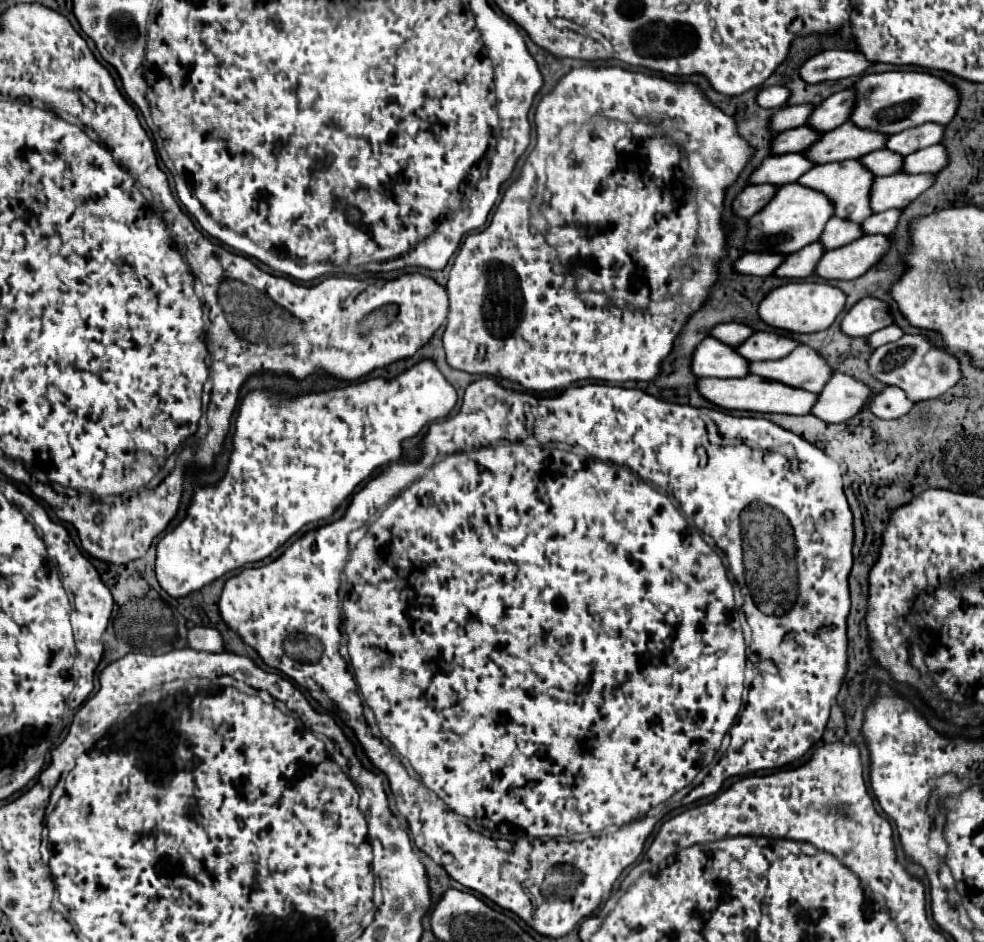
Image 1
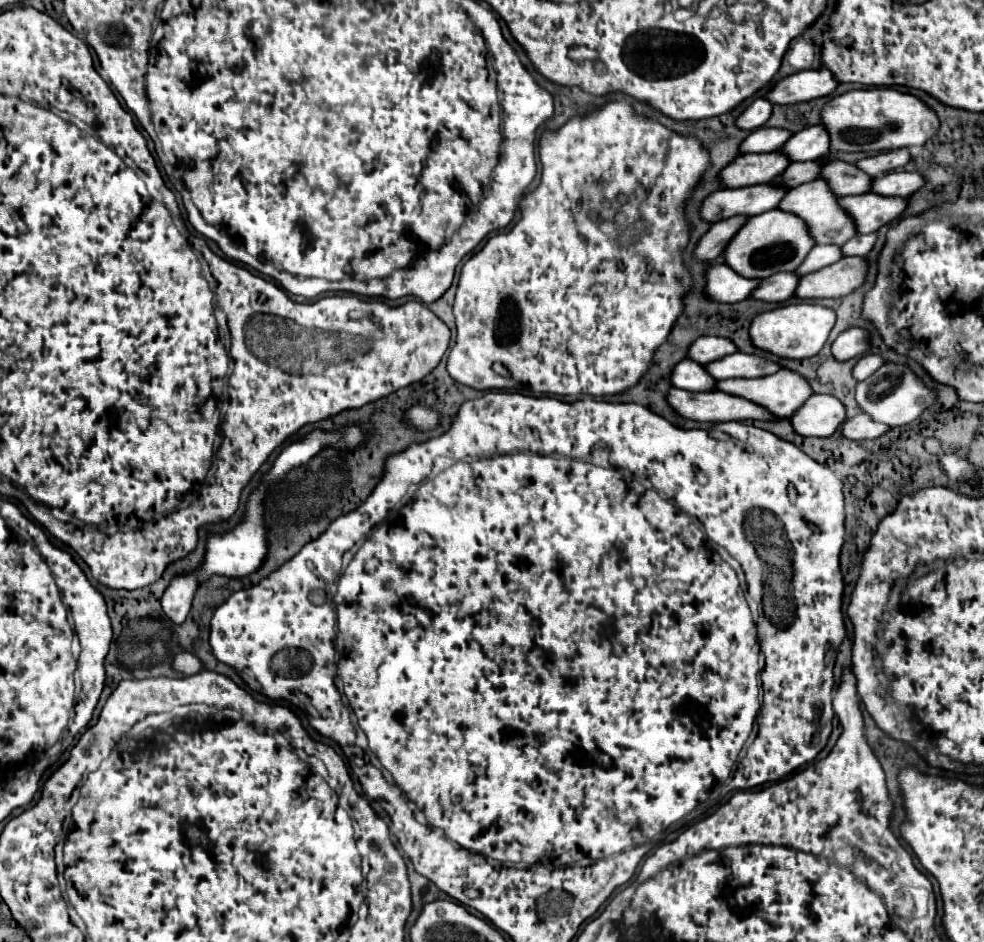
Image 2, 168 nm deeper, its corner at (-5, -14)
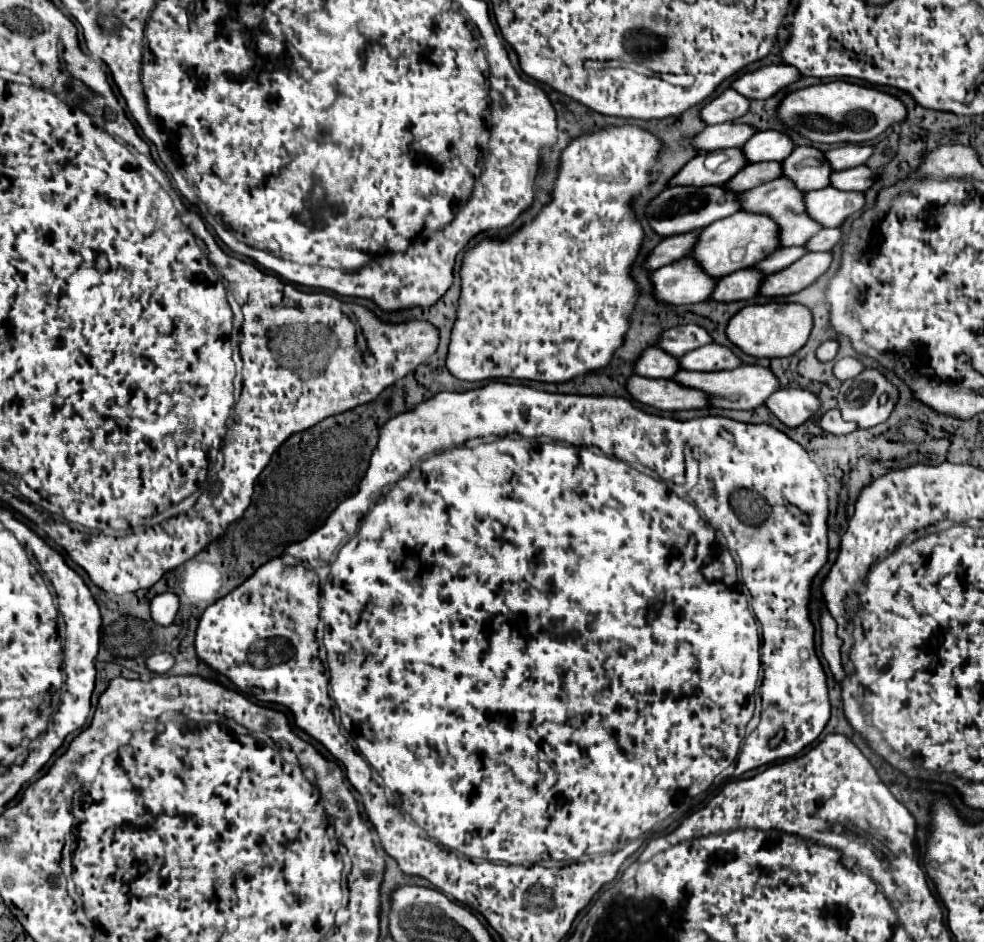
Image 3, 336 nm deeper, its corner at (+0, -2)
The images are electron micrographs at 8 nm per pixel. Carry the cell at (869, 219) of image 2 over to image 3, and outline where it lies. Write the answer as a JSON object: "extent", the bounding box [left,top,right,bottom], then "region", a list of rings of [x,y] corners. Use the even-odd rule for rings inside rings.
{"extent":[804,186,862,228],"region":[[[832,186],[822,190],[812,190],[804,194],[804,206],[808,216],[824,228],[840,226],[848,216],[862,210],[862,192],[842,192]]]}

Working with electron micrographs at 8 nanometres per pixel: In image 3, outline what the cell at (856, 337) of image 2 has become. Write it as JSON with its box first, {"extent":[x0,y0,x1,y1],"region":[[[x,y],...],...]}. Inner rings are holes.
{"extent":[816,340,838,362],"region":[[[826,340],[824,344],[818,346],[816,358],[818,358],[820,362],[830,362],[830,360],[834,360],[836,352],[838,352],[838,342],[836,342],[836,340]]]}

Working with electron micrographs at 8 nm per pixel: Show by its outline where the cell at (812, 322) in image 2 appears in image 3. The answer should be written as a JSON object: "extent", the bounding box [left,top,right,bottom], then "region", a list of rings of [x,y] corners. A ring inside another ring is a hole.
{"extent":[726,302,812,358],"region":[[[768,302],[768,304],[750,304],[744,306],[740,312],[736,312],[726,326],[726,336],[734,346],[738,346],[748,356],[782,358],[798,352],[798,348],[806,344],[810,330],[812,330],[812,316],[806,306]]]}

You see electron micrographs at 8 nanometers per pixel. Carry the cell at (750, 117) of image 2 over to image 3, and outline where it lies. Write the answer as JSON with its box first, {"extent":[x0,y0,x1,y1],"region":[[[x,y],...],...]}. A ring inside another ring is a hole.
{"extent":[700,90,750,124],"region":[[[724,90],[720,96],[716,96],[714,100],[706,102],[700,110],[702,122],[710,124],[722,124],[722,122],[732,122],[740,116],[746,114],[750,100],[744,98],[742,94],[734,92],[734,90]]]}

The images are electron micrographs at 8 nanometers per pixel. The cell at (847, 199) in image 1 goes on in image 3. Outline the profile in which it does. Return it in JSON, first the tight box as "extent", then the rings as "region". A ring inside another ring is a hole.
{"extent":[742,178,822,248],"region":[[[776,178],[776,180],[770,180],[770,182],[758,186],[758,188],[742,192],[742,210],[770,216],[778,224],[778,238],[780,238],[782,248],[804,246],[810,240],[810,236],[816,234],[822,226],[816,224],[814,220],[810,220],[810,216],[806,214],[802,196],[804,196],[804,192],[800,192],[790,180]]]}

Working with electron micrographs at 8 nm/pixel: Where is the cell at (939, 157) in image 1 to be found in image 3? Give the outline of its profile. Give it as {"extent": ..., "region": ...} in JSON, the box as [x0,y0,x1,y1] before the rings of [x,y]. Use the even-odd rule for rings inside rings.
{"extent":[830,166,872,192],"region":[[[858,166],[842,172],[832,172],[830,186],[844,192],[864,192],[872,186],[872,170],[868,166]]]}

